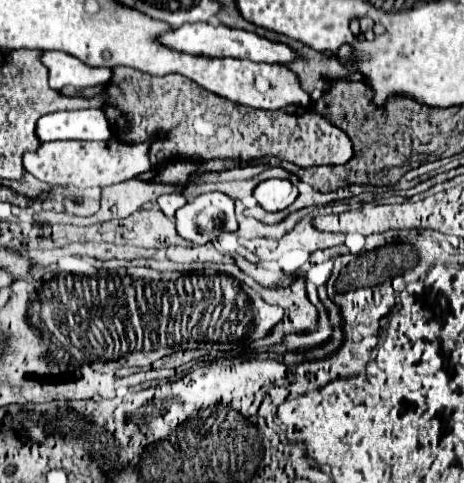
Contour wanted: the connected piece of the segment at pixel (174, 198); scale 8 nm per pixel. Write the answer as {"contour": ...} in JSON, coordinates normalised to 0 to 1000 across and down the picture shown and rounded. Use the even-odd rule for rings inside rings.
{"contour":[[[366,400],[366,404],[345,404],[345,408],[341,408],[341,424],[345,424],[345,433],[353,437],[353,445],[358,445],[362,453],[371,453],[375,441],[379,441],[397,420],[401,420],[401,412],[397,412],[388,400]]]}

